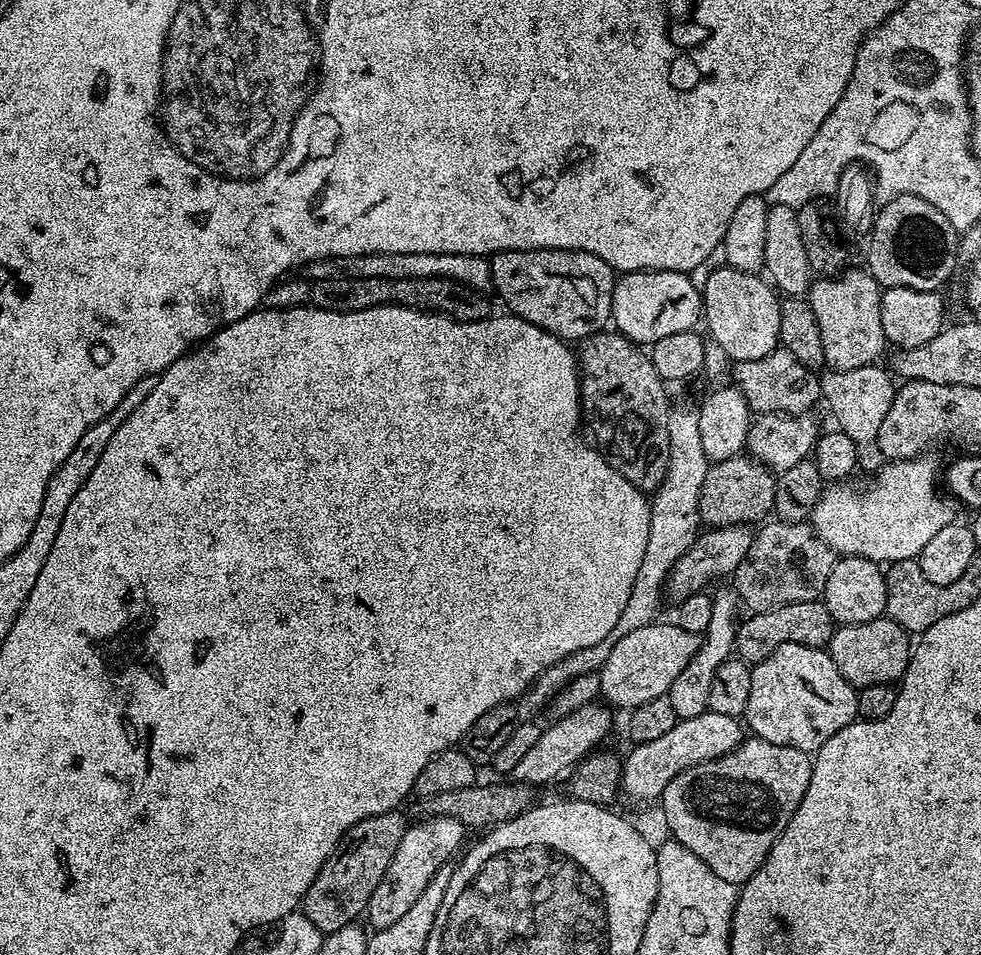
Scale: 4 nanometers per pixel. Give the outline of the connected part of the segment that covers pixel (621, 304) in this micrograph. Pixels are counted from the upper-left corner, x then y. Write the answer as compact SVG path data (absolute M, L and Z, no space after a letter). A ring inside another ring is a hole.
M625 272L617 275L612 299L615 331L637 346L651 346L658 338L691 332L702 320L702 292L682 272Z

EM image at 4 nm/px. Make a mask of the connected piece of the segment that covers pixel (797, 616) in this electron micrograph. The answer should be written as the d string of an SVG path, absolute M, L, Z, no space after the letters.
M819 599L780 605L765 612L753 612L748 618L745 624L741 623L736 629L734 652L749 666L762 662L783 644L801 644L811 648L827 649L834 631L830 610Z

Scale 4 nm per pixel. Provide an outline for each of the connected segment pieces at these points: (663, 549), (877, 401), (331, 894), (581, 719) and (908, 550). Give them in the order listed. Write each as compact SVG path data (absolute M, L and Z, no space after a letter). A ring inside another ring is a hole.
M678 410L671 413L668 420L670 437L670 460L667 462L667 474L663 478L651 499L650 535L646 542L646 551L642 556L642 563L638 566L637 577L631 586L629 601L614 629L602 641L585 650L575 651L565 659L560 659L554 666L548 667L537 678L532 687L524 695L515 700L516 718L519 723L533 723L540 710L546 707L555 694L562 691L576 678L592 671L597 671L610 656L610 650L617 642L633 630L641 629L655 621L655 616L662 596L663 586L667 583L668 574L676 564L678 558L693 544L698 535L700 492L702 482L710 467L710 461L702 450L699 437L697 411Z
M876 364L844 372L828 370L820 376L821 395L830 404L837 429L860 448L871 447L875 443L895 389L895 383L892 384L887 372Z
M393 810L374 814L350 826L326 858L322 870L318 870L314 882L310 882L302 911L322 934L342 930L342 926L353 924L365 915L370 898L378 890L378 882L382 882L382 874L386 874L386 866L390 866L390 858L394 858L394 850L398 850L398 842L402 842L402 834L408 829L409 821L404 820L402 813Z
M603 703L600 704L584 704L581 708L574 709L569 716L554 721L549 728L545 727L538 742L534 742L534 747L523 756L522 762L514 766L514 770L510 773L511 779L522 784L539 786L548 783L555 776L563 777L565 773L575 768L599 745L596 744L599 740L607 738L608 731L612 728L613 713Z
M921 454L911 460L885 463L875 473L876 480L870 481L864 490L851 488L848 482L825 487L810 517L816 535L836 554L845 556L864 556L877 562L919 557L922 546L926 546L942 526L950 526L957 519L958 509L957 501L942 491L935 462L926 457Z

